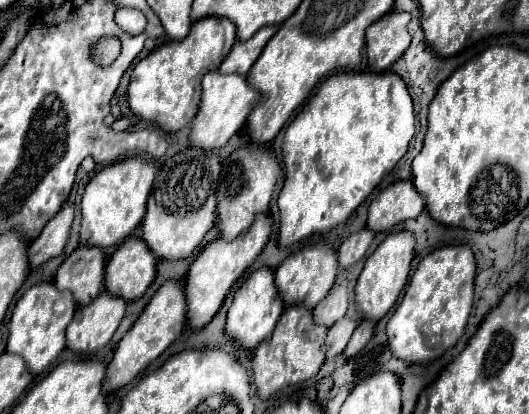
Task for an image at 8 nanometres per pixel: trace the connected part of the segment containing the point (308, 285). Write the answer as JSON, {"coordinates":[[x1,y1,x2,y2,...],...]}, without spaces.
{"coordinates":[[308,244,298,252,290,254,278,268,276,268,276,288,284,298,286,306,294,302,302,302,308,308,314,308,320,300,326,298,328,290,332,288,338,274,338,258,336,252,328,244]]}

